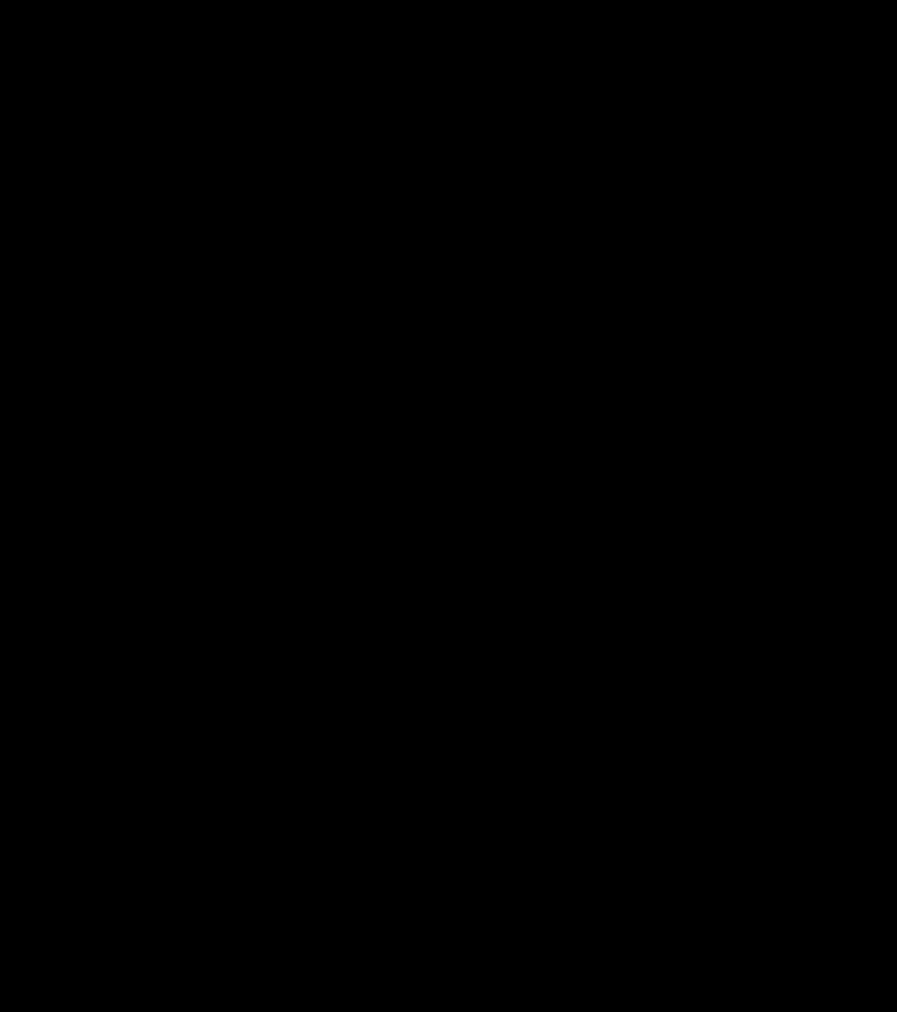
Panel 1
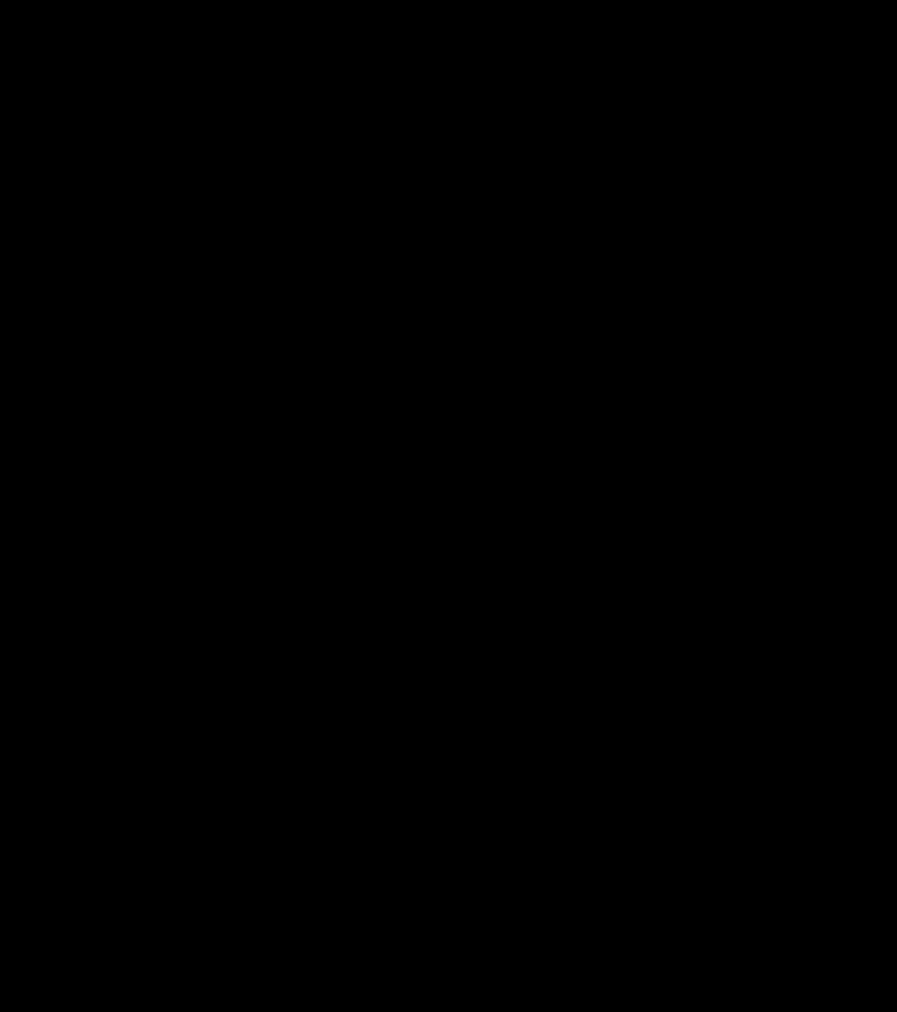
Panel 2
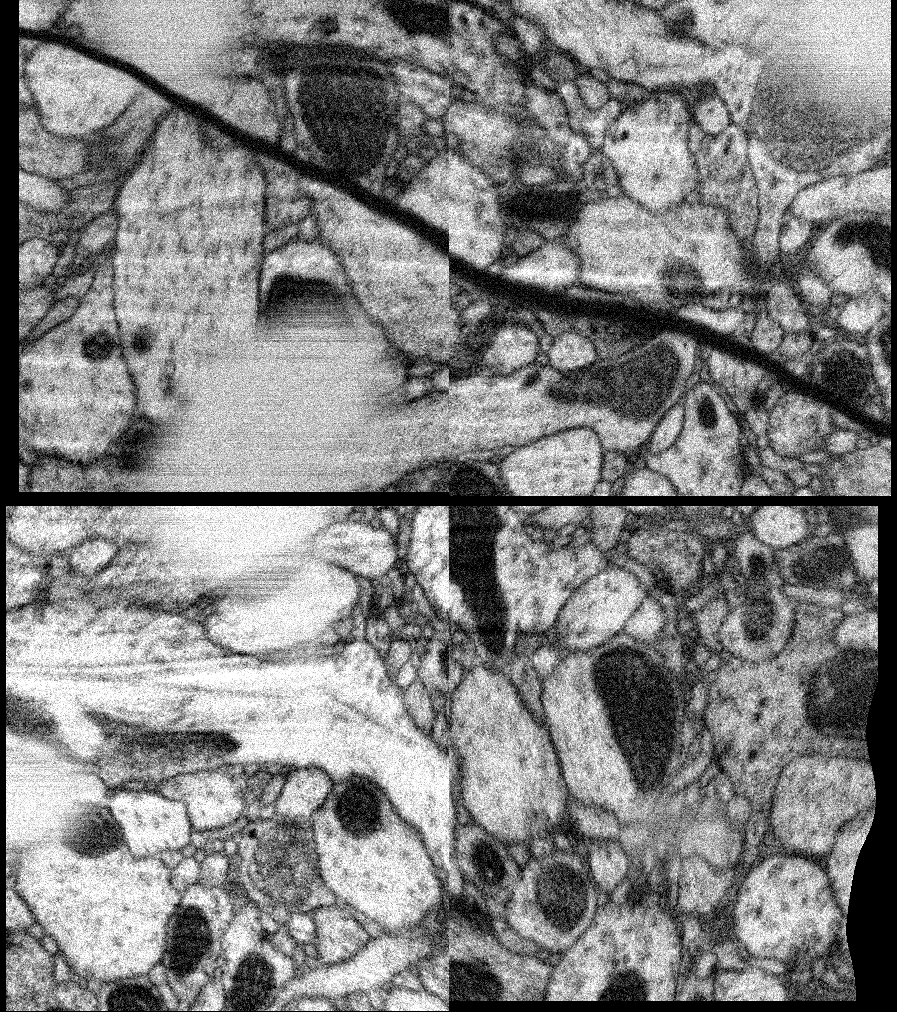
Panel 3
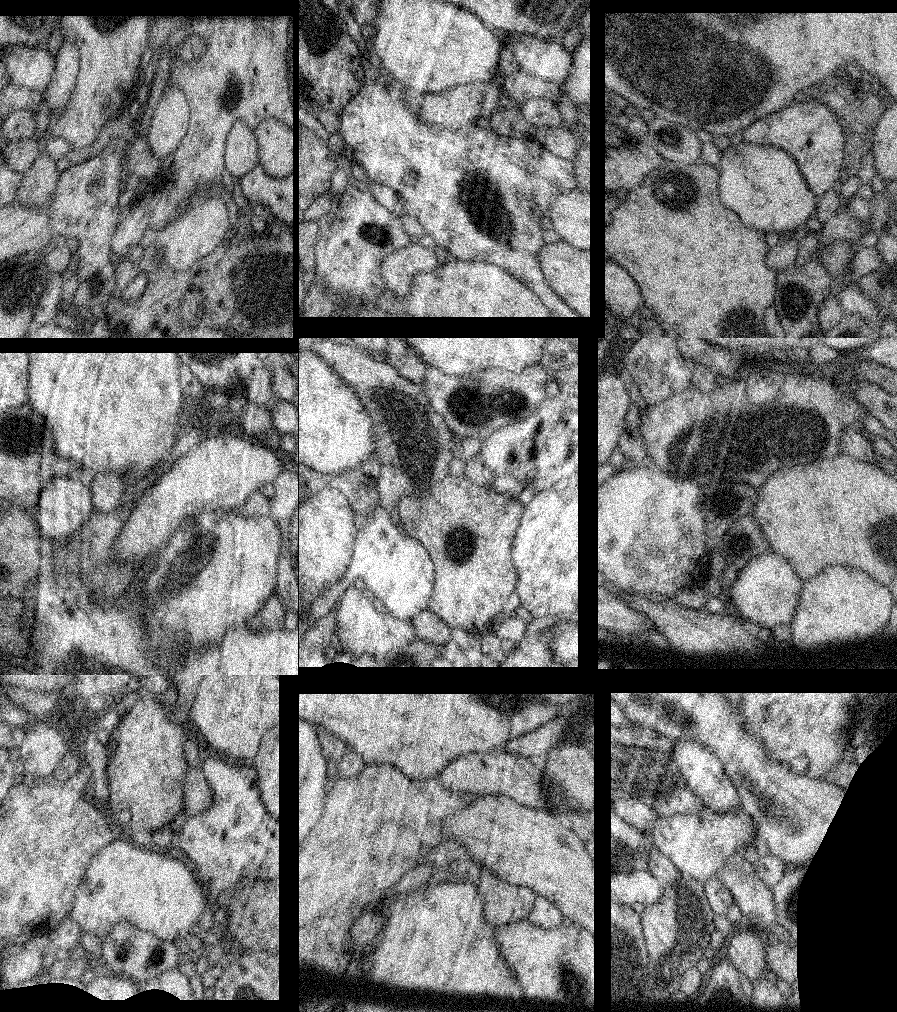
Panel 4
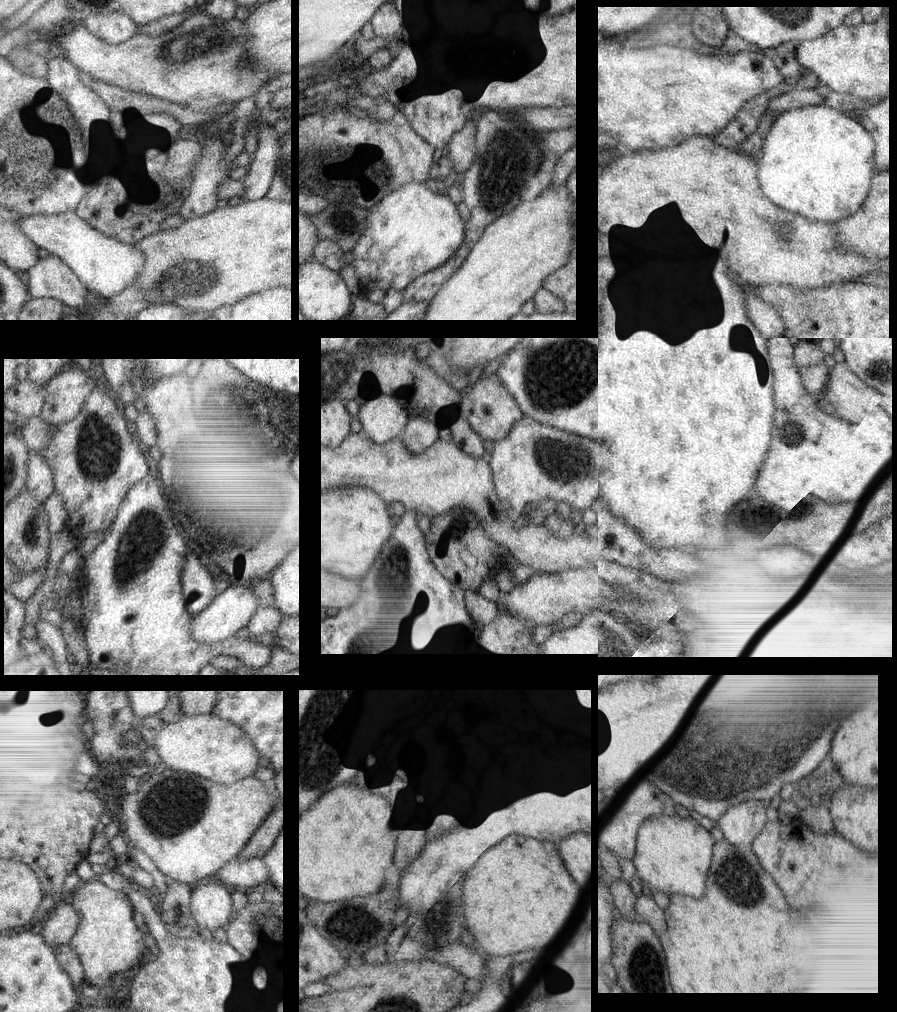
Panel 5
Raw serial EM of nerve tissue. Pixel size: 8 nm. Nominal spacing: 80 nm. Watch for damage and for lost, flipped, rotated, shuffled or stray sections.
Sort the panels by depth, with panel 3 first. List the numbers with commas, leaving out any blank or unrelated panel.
3, 5, 4

